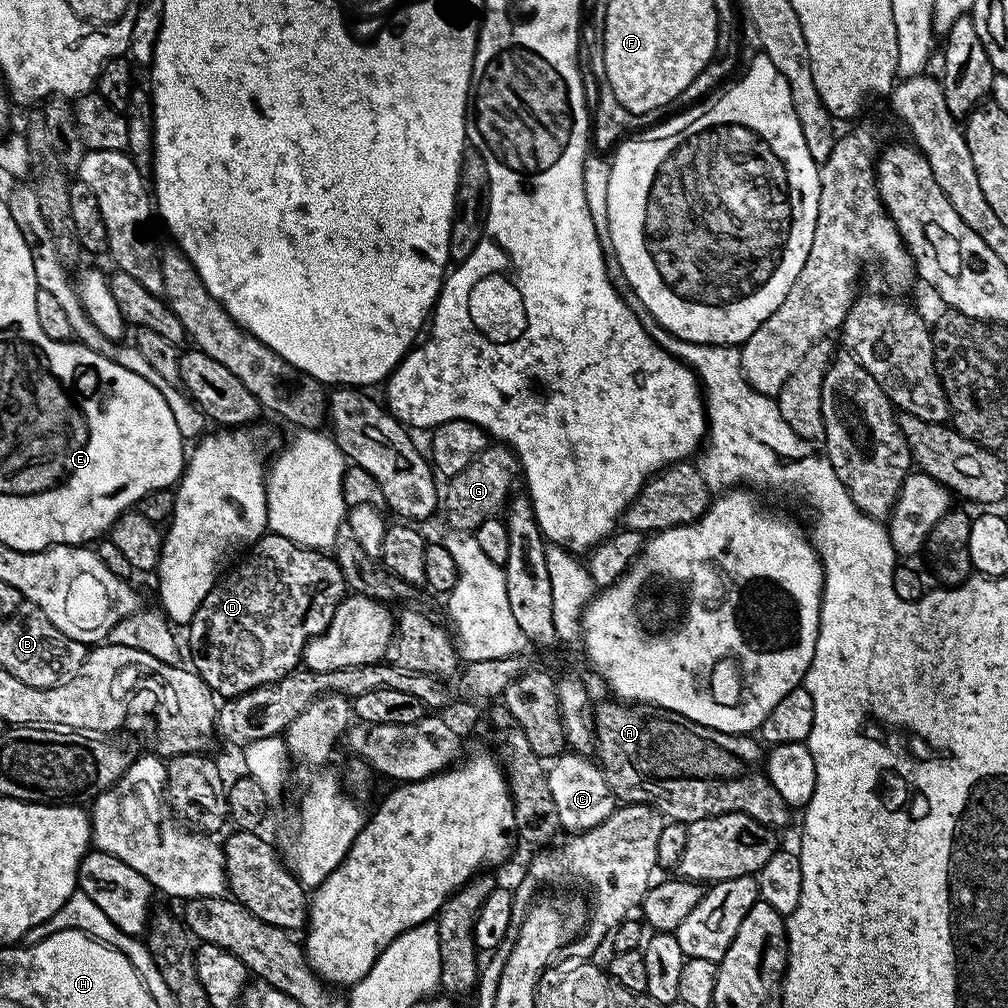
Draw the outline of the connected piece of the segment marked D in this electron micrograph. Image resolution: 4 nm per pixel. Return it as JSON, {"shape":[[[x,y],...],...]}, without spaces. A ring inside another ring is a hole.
{"shape":[[[269,531],[267,534],[261,536],[251,548],[247,549],[243,559],[244,558],[245,560],[242,561],[240,565],[237,563],[227,575],[216,581],[215,586],[210,590],[210,594],[206,594],[206,598],[202,598],[202,606],[198,606],[192,623],[187,625],[186,628],[186,632],[188,632],[188,644],[192,647],[191,667],[204,679],[206,686],[212,689],[213,693],[220,698],[241,696],[250,690],[260,688],[263,684],[278,682],[283,676],[290,676],[293,672],[297,671],[302,664],[304,648],[314,637],[322,635],[327,627],[330,626],[334,612],[338,610],[340,601],[343,600],[346,595],[346,585],[342,570],[337,566],[335,559],[333,559],[327,551],[304,548],[300,544],[290,542],[290,538],[282,538],[277,532]]]}

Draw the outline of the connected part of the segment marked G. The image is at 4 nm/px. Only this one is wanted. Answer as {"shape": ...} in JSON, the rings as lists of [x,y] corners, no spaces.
{"shape":[[[489,443],[482,454],[478,454],[478,458],[466,466],[466,470],[458,470],[458,474],[447,481],[448,489],[443,489],[442,492],[442,516],[444,512],[448,519],[447,527],[458,532],[475,533],[482,522],[493,519],[507,505],[516,476],[518,480],[516,453],[506,444]]]}

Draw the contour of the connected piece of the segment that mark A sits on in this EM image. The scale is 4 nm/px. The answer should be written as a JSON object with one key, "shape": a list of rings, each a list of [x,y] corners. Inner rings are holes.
{"shape":[[[597,703],[594,708],[595,755],[600,767],[604,769],[604,777],[608,779],[612,795],[617,801],[624,804],[650,802],[651,806],[669,821],[687,825],[702,818],[731,812],[744,812],[773,830],[780,830],[787,822],[789,805],[785,804],[782,794],[774,790],[774,782],[770,782],[766,771],[766,760],[762,755],[761,745],[751,735],[710,730],[710,726],[702,726],[698,722],[682,718],[682,714],[674,714],[670,710],[659,708],[657,704],[611,703]]]}

